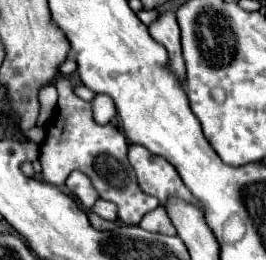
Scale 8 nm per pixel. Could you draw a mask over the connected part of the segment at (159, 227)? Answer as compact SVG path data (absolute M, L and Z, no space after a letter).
M158 206L158 208L152 210L152 212L148 212L148 214L140 220L138 226L140 226L140 228L146 228L146 230L150 230L150 232L176 234L176 228L174 228L172 220L168 218L168 214L166 214L166 210L164 210L162 206Z

